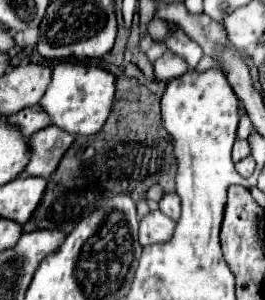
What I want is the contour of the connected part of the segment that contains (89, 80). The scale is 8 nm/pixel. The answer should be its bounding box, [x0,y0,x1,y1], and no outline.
[41,63,117,135]

